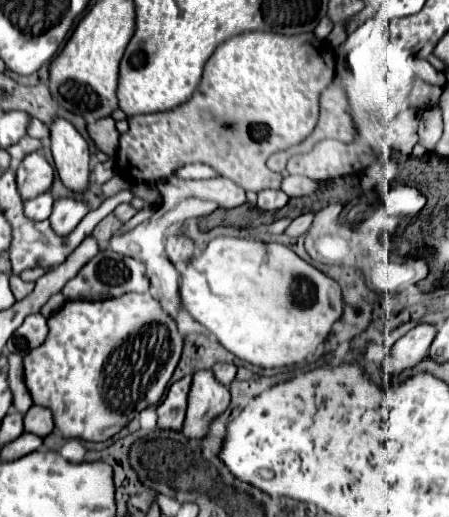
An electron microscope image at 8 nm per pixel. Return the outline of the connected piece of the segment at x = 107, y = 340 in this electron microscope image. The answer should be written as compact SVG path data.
M129 292L107 300L69 300L47 320L49 334L43 346L23 356L25 384L33 404L51 408L55 428L63 438L105 442L121 432L141 410L161 400L167 382L181 358L183 336L151 294Z

